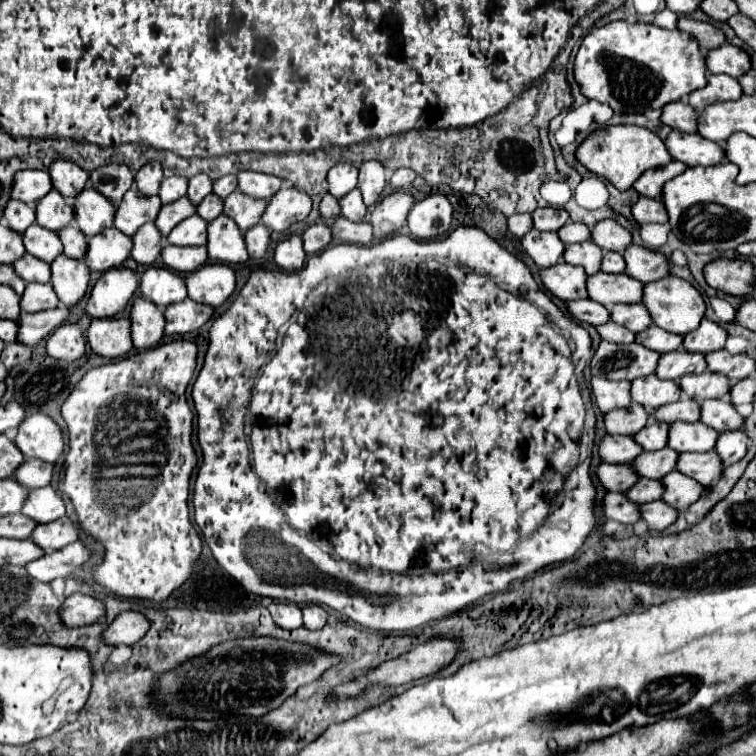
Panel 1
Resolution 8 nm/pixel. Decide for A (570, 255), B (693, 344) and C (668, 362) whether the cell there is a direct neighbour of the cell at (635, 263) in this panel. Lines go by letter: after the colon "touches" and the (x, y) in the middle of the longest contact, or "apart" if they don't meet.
A: apart
B: apart
C: apart

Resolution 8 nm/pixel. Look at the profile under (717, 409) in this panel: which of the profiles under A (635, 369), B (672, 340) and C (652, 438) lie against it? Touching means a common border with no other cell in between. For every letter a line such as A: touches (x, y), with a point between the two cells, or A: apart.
A: apart
B: apart
C: apart

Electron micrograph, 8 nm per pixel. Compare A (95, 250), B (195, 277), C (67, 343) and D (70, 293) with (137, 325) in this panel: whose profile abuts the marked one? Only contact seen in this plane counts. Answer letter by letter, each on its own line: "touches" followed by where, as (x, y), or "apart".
A: apart
B: apart
C: apart
D: apart

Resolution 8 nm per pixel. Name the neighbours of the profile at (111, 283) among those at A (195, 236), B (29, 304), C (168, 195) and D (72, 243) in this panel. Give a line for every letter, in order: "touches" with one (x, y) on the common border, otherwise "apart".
A: apart
B: apart
C: apart
D: apart

